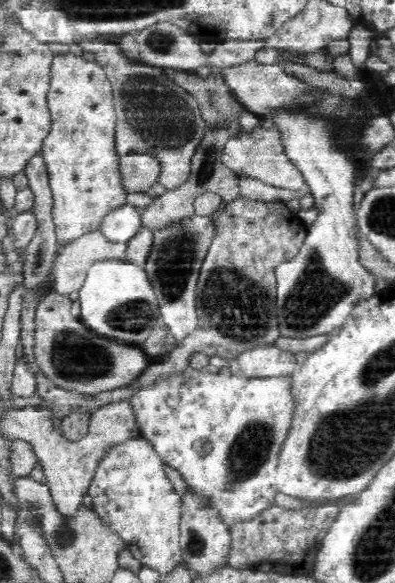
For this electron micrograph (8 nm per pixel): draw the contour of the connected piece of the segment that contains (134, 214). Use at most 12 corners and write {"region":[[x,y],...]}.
{"region":[[128,204],[106,215],[99,229],[128,243],[142,230],[142,209]]}

